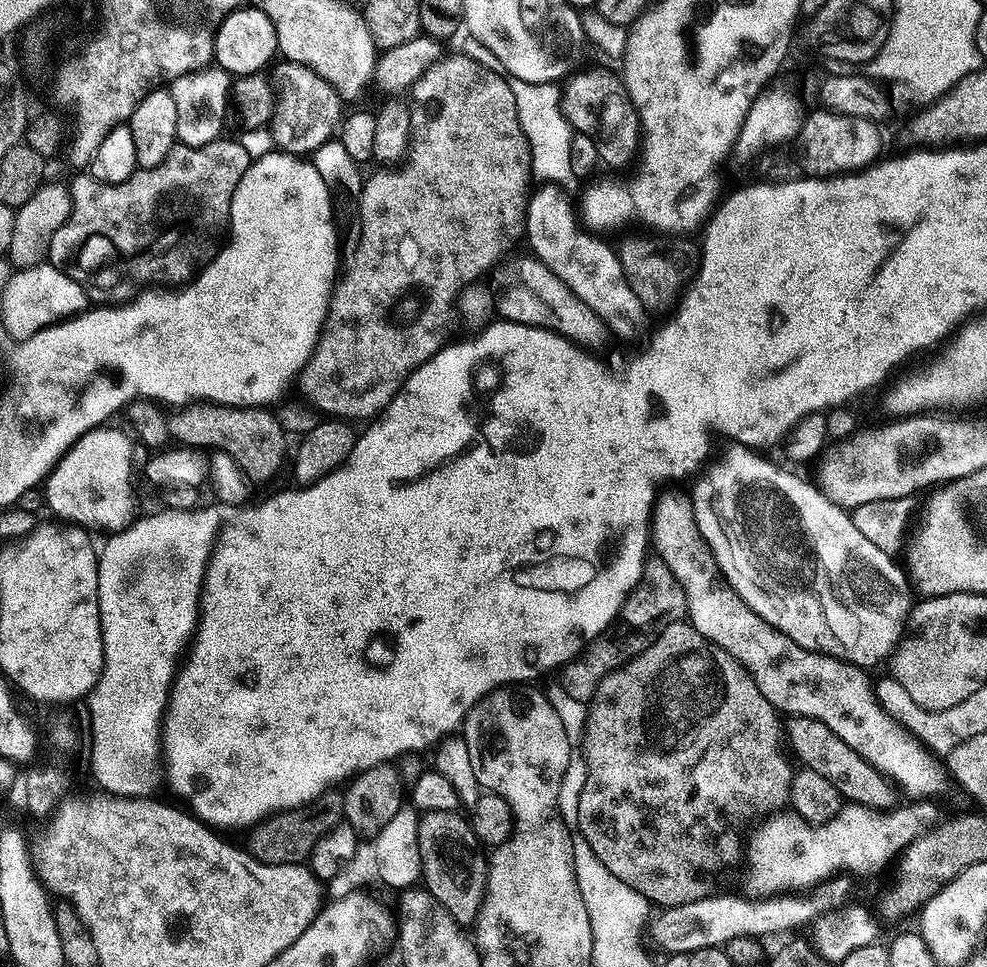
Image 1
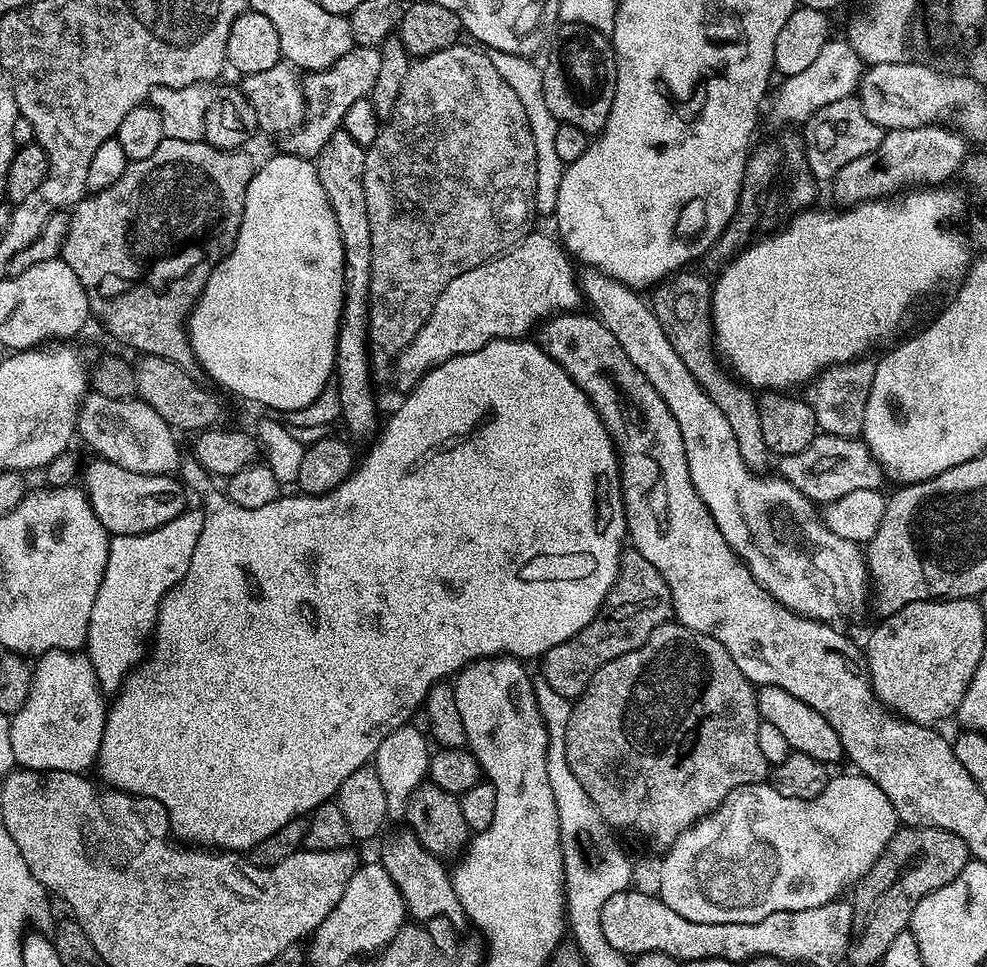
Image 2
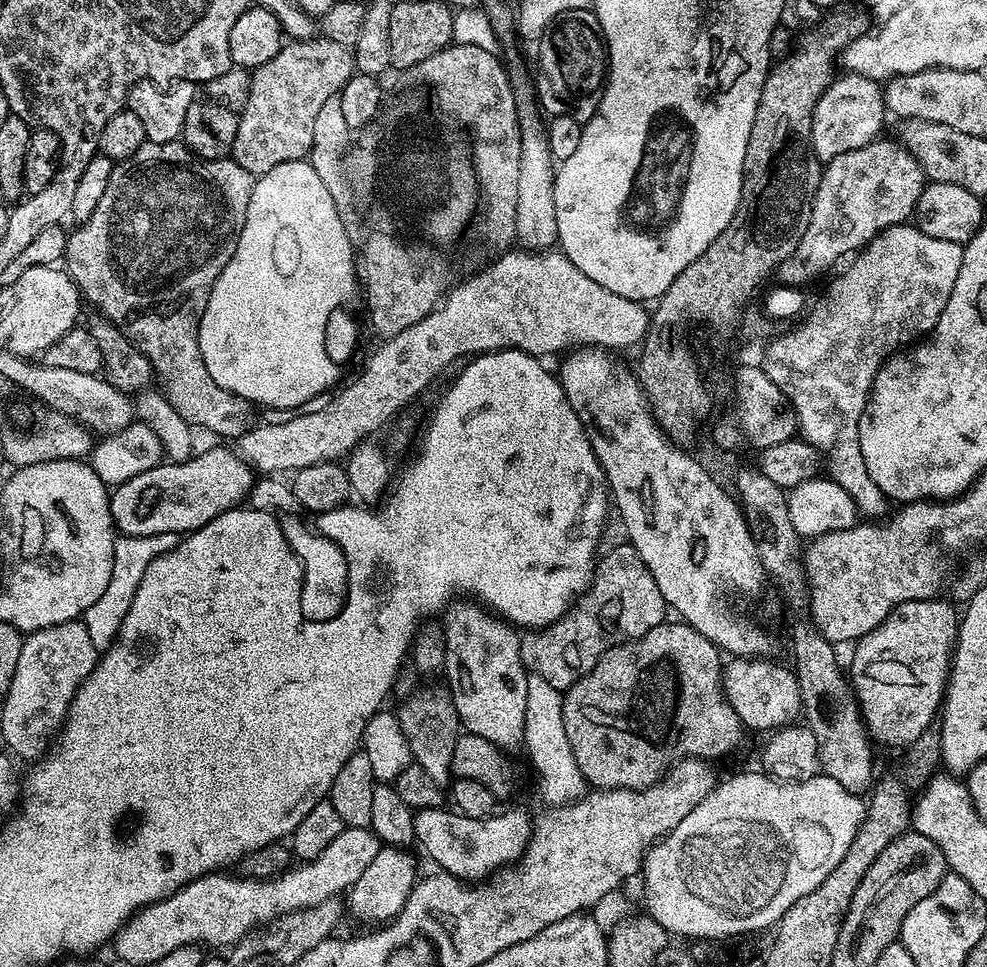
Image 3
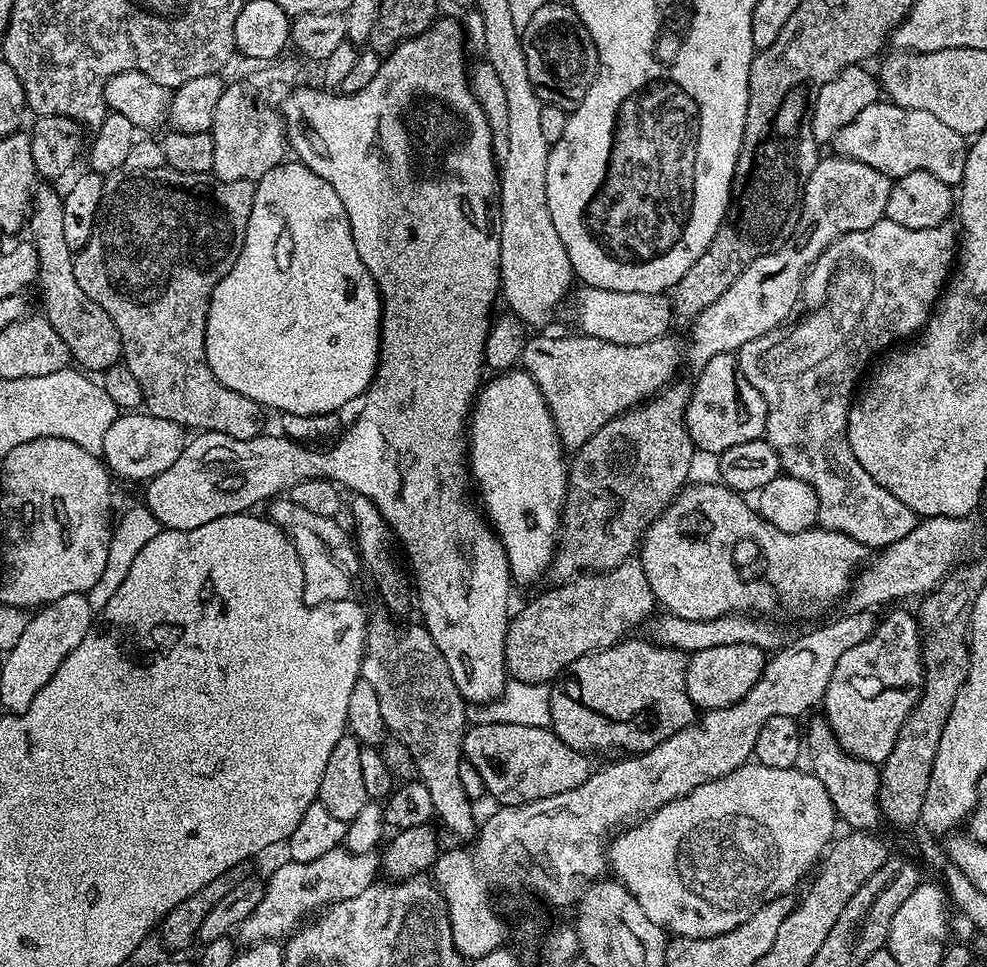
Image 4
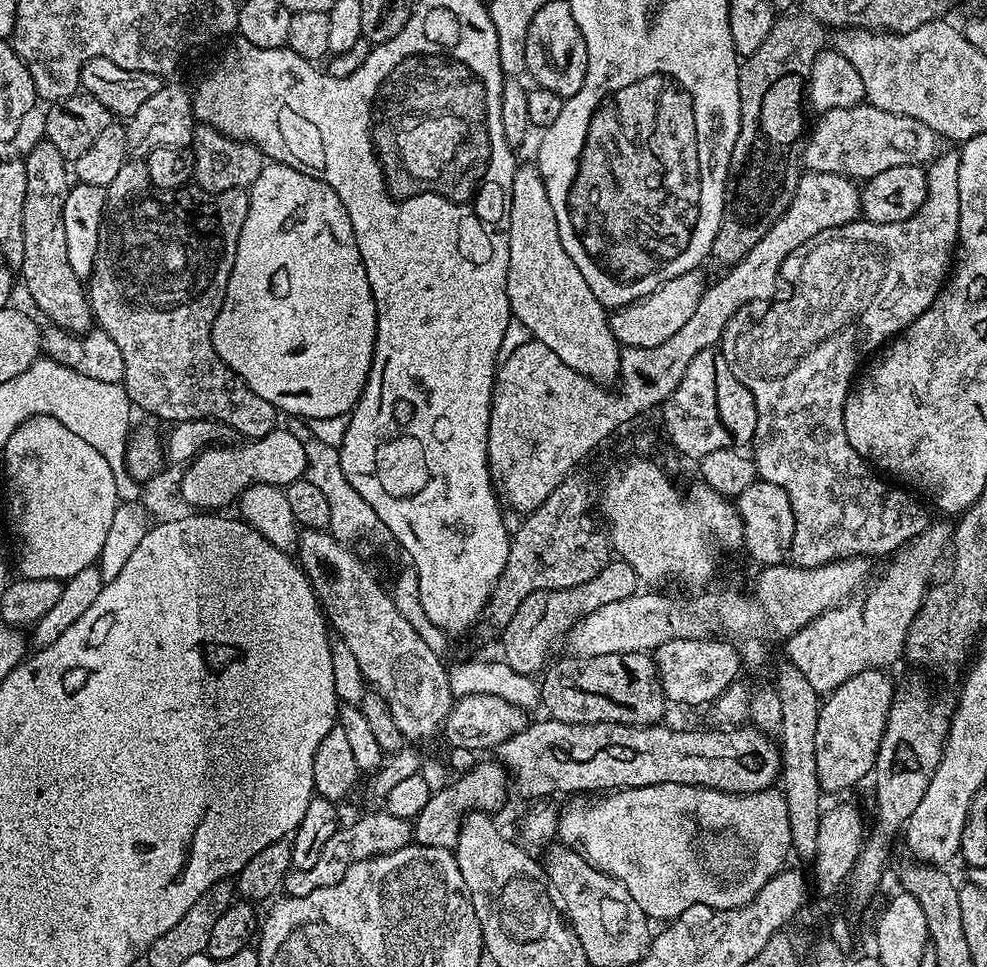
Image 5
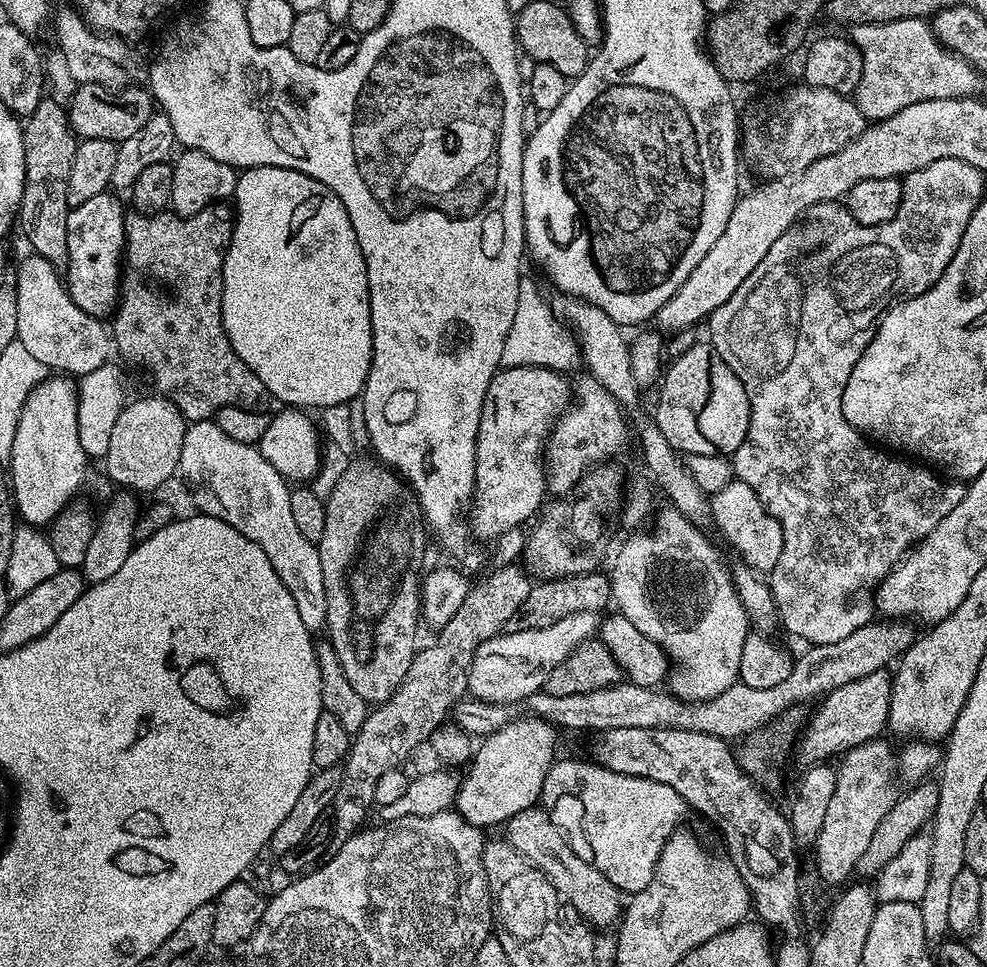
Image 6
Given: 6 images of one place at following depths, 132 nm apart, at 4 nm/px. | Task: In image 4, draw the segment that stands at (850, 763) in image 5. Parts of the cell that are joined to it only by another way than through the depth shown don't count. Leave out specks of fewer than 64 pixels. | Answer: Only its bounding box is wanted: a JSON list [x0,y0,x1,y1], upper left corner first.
[822,612,924,766]

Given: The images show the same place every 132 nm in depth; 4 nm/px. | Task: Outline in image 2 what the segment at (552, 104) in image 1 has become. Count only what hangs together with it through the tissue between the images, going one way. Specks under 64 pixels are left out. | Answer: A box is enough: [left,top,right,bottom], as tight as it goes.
[487,49,565,217]

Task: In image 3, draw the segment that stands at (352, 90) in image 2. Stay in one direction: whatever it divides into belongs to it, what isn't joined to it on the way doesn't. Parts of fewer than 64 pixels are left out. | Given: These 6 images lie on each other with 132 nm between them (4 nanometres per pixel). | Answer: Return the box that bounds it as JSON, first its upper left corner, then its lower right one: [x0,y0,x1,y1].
[230,38,354,178]

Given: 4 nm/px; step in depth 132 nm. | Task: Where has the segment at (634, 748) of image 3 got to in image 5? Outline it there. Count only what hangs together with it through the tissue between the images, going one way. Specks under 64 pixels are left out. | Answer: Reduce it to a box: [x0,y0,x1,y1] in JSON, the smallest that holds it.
[539,653,666,726]

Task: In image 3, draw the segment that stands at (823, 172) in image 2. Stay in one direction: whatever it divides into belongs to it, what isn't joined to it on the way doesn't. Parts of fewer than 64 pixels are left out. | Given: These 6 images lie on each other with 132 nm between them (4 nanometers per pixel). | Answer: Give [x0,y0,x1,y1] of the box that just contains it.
[810,74,886,162]

